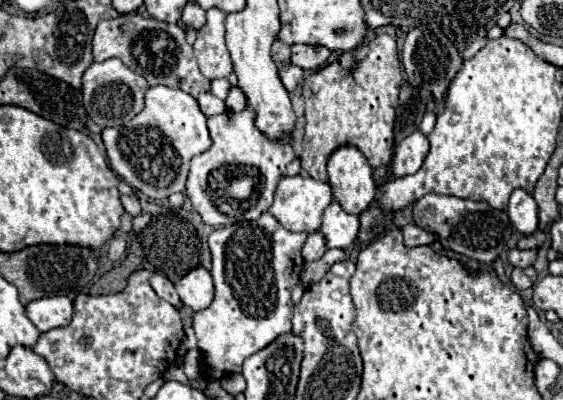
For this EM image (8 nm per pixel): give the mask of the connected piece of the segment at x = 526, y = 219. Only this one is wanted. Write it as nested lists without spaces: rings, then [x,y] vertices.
[[[516,188],[510,194],[508,200],[508,216],[512,224],[522,232],[522,234],[532,234],[538,230],[538,206],[532,194],[528,194],[522,188]]]

